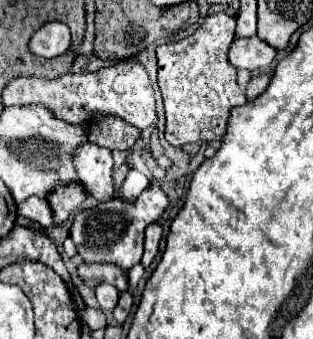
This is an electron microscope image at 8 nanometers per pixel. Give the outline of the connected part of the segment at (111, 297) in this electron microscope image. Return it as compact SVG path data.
M110 284L96 286L96 298L98 298L98 304L102 310L114 310L118 304L118 296L120 296L120 292Z

